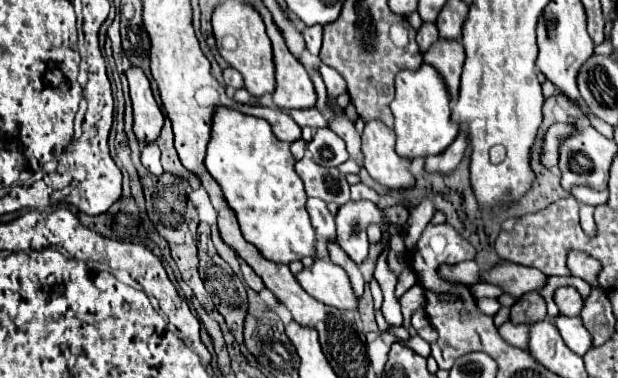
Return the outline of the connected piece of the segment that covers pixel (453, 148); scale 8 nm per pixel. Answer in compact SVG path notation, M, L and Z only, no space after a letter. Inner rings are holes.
M461 130L459 136L455 138L455 142L447 150L443 150L441 154L435 154L433 158L427 158L425 168L429 172L443 172L443 174L453 172L455 166L463 160L463 156L465 156L463 152L467 150L467 146L469 146L467 134L465 134L465 130Z

